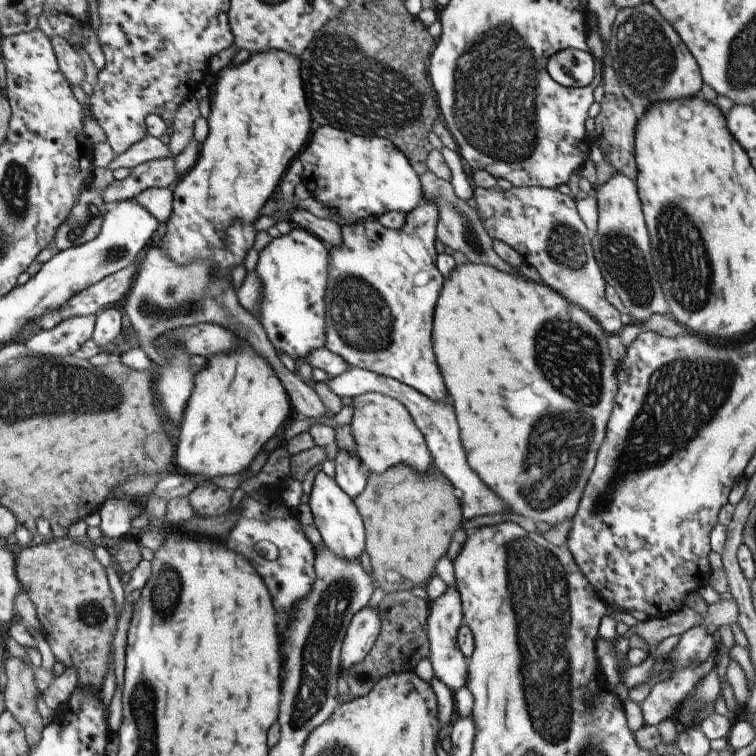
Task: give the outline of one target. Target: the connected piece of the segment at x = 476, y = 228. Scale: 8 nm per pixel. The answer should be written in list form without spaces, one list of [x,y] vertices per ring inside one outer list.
[[[421,164],[416,166],[417,178],[419,178],[419,184],[421,184],[421,190],[423,190],[423,204],[425,202],[433,202],[437,206],[437,222],[435,229],[435,236],[443,246],[447,245],[454,251],[465,254],[468,262],[473,264],[487,264],[497,268],[497,270],[503,270],[505,274],[515,273],[516,270],[509,266],[502,258],[499,258],[498,254],[495,254],[491,244],[493,239],[487,234],[481,220],[479,220],[479,214],[477,210],[471,208],[467,201],[459,199],[455,196],[453,188],[449,181],[437,178],[435,174],[431,174],[431,170],[427,170]]]

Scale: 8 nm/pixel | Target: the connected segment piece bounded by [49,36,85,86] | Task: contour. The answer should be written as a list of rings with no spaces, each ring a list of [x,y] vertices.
[[[53,36],[53,38],[49,39],[49,42],[51,43],[57,66],[61,74],[65,76],[65,80],[71,86],[79,86],[85,78],[79,53],[75,52],[71,45],[59,36]]]

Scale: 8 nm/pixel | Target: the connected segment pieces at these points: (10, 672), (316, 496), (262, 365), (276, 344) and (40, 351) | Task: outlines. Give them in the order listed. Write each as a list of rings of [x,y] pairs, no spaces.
[[[8,656],[5,659],[5,692],[3,692],[5,710],[13,714],[13,718],[23,726],[28,746],[35,746],[41,740],[44,724],[37,708],[37,686],[32,664],[25,664],[22,659]]]
[[[323,471],[315,474],[308,494],[308,506],[313,517],[313,524],[321,536],[322,544],[325,544],[341,560],[358,560],[365,548],[362,518],[353,500],[339,488],[334,477],[323,474]]]
[[[243,340],[241,350],[213,356],[207,366],[195,374],[195,388],[185,402],[183,416],[175,431],[175,472],[201,478],[243,472],[261,451],[261,446],[281,431],[285,420],[292,417],[290,401],[282,382],[263,356],[255,354],[255,350],[251,350],[251,346]]]
[[[292,226],[285,236],[271,240],[259,252],[255,266],[261,282],[261,302],[257,306],[259,322],[275,350],[287,354],[296,364],[311,350],[324,346],[325,304],[329,252],[315,235]]]
[[[95,316],[65,318],[26,340],[22,356],[78,355],[81,345],[91,339],[94,320]]]

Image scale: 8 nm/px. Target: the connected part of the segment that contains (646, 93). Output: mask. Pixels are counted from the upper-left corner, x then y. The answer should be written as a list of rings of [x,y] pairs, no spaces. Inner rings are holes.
[[[651,2],[617,10],[611,22],[607,50],[623,98],[637,113],[647,110],[653,102],[687,100],[699,95],[702,80],[697,62]]]

